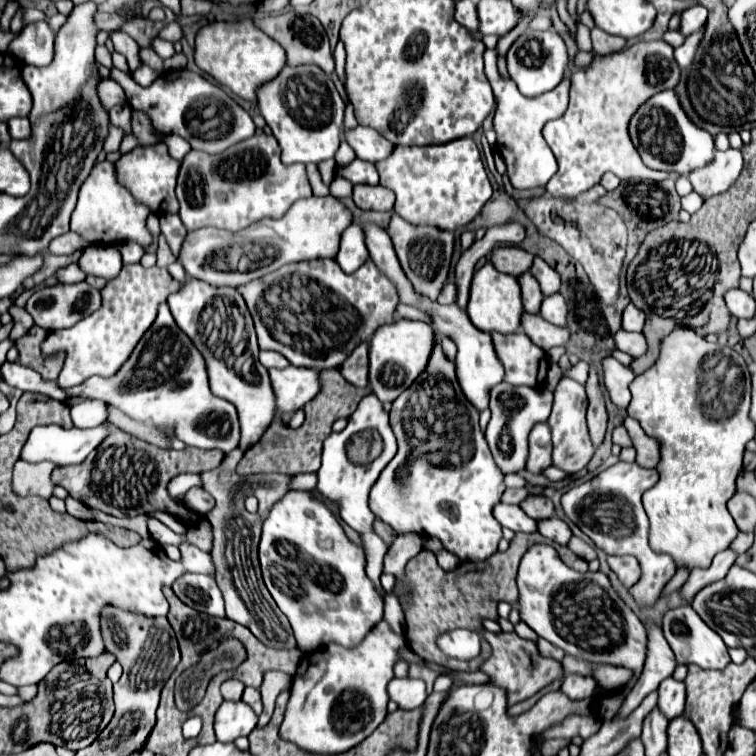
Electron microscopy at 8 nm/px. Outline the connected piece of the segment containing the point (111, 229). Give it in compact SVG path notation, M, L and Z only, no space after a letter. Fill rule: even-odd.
M103 161L93 167L89 179L85 179L85 183L79 189L79 201L71 215L71 231L83 235L85 239L89 239L97 245L131 239L131 241L139 243L141 247L149 247L153 243L153 235L145 227L145 219L149 213L151 213L149 207L139 203L131 195L131 191L117 181L113 163Z

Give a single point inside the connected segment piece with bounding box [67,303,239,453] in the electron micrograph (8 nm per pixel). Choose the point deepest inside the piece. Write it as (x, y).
(166, 381)

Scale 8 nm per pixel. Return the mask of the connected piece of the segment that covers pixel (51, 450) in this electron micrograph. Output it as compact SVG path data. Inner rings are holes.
M43 425L43 427L35 427L23 447L21 459L29 461L29 463L39 463L39 461L51 461L57 465L77 465L83 463L85 457L95 451L105 439L109 437L109 429L105 425L99 425L95 429L63 429L57 425Z

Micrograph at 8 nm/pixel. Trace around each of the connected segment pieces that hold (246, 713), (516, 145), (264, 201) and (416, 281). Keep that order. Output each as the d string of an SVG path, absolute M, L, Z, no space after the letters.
M223 701L215 713L217 741L231 743L241 735L249 735L255 727L257 727L257 715L243 701Z
M485 51L485 75L493 87L497 107L493 115L493 129L497 131L497 149L505 159L509 181L515 189L535 189L545 187L549 179L557 173L557 159L549 145L545 143L541 129L547 121L557 119L567 109L569 99L569 77L565 77L553 91L547 91L537 97L525 97L519 93L513 81L503 81L497 71L497 53Z
M257 129L253 137L245 139L245 143L237 143L237 147L229 147L229 151L207 155L201 151L189 151L181 163L181 171L177 177L177 199L179 199L179 217L187 231L195 231L201 227L217 227L225 231L241 231L259 219L281 219L289 207L297 199L311 197L311 187L305 175L305 167L301 163L289 167L281 163L281 148L273 134L267 135Z
M393 213L387 233L395 245L395 253L401 261L401 267L403 267L407 279L411 281L411 285L415 289L415 293L419 293L431 301L437 301L437 297L449 277L455 235L449 231L441 231L437 227L431 227L431 225L411 225L395 213Z

